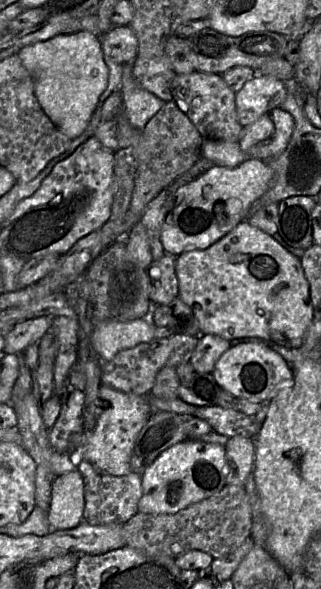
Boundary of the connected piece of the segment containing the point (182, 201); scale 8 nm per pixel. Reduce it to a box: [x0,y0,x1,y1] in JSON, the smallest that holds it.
[161,157,274,256]

